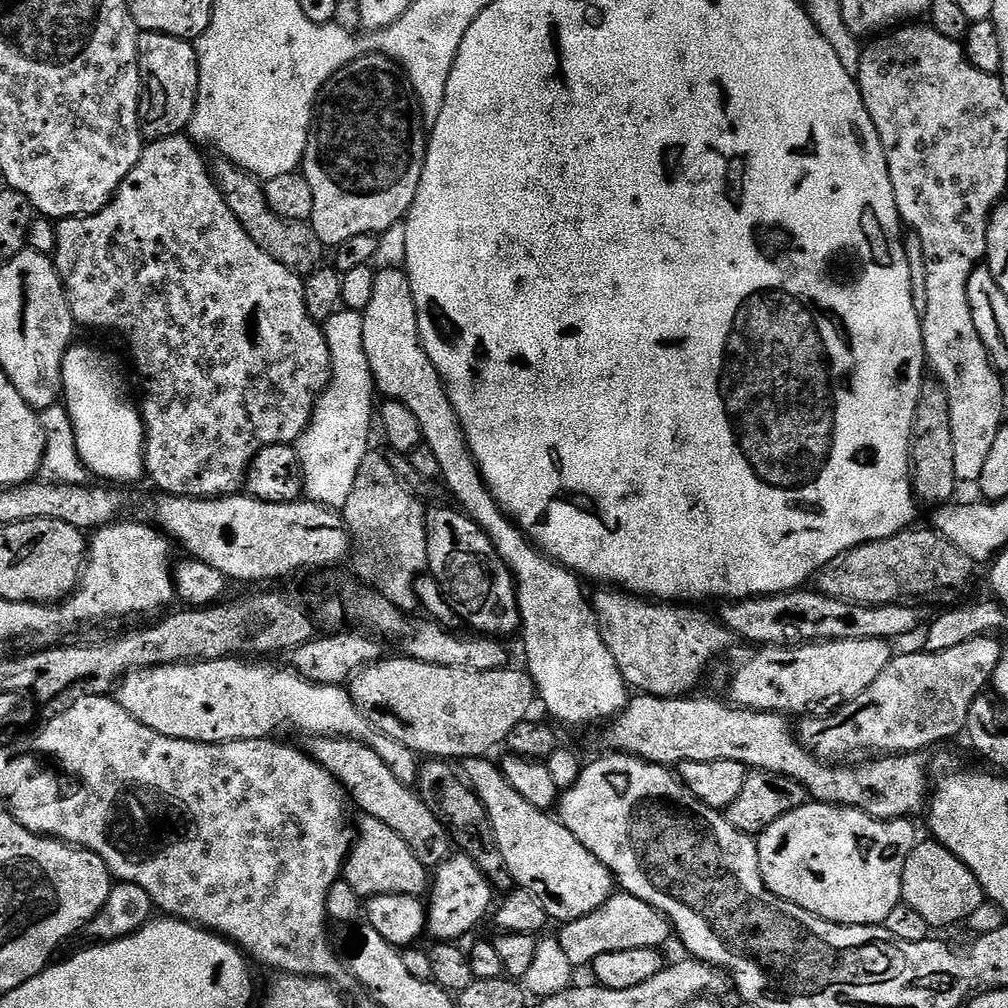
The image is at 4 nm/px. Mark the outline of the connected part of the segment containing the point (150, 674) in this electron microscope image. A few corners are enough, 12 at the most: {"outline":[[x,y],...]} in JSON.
{"outline":[[248,658],[128,673],[114,698],[166,738],[283,728],[369,744],[398,782],[421,757],[347,687]]}

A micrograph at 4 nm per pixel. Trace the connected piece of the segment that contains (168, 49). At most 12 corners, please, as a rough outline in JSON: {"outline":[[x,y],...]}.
{"outline":[[140,32],[140,131],[181,135],[198,102],[195,43]]}

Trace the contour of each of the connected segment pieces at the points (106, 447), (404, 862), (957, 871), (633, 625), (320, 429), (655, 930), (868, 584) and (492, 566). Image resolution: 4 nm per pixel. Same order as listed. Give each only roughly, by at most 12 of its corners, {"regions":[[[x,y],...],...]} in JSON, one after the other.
{"regions":[[[73,343],[62,400],[93,477],[145,475],[144,417],[106,353]],[[361,815],[342,879],[358,895],[418,896],[430,869]],[[937,840],[917,843],[902,902],[929,929],[963,925],[986,897]],[[594,596],[629,689],[683,698],[734,643],[696,606]],[[360,314],[322,324],[332,377],[298,441],[304,496],[346,506],[374,432]],[[617,891],[558,932],[576,970],[602,954],[663,949],[672,923]],[[919,526],[830,561],[815,591],[862,606],[960,592],[974,565]],[[455,507],[427,513],[428,572],[473,633],[515,637],[516,581]]]}

